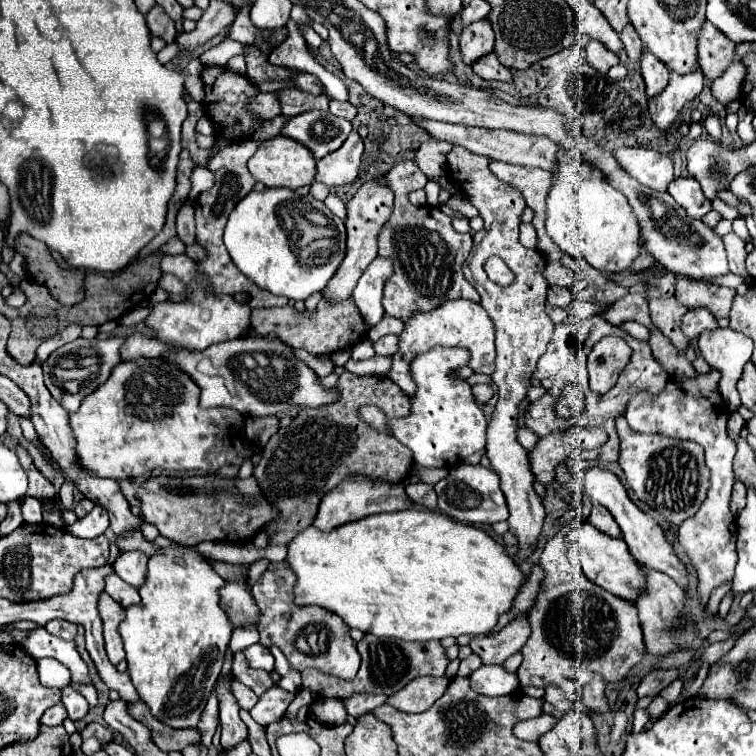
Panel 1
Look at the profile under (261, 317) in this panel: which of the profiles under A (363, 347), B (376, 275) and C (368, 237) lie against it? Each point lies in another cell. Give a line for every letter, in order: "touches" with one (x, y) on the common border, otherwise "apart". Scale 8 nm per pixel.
A: touches (358, 341)
B: touches (359, 313)
C: touches (335, 303)

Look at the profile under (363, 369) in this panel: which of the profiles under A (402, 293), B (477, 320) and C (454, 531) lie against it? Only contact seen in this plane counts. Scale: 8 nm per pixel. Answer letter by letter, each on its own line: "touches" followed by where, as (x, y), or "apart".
A: apart
B: touches (389, 367)
C: apart

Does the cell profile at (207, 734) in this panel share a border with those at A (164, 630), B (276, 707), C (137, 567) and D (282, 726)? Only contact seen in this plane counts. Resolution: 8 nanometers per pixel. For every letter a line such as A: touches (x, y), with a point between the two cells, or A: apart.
A: touches (205, 705)
B: apart
C: apart
D: apart

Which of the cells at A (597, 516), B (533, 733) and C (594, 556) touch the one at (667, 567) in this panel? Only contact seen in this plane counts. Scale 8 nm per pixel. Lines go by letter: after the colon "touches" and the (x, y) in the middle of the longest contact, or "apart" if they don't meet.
A: touches (611, 516)
B: apart
C: touches (628, 549)

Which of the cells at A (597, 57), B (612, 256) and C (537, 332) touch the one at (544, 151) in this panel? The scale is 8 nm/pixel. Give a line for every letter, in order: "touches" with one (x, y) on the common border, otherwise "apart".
A: apart
B: touches (556, 163)
C: touches (473, 151)

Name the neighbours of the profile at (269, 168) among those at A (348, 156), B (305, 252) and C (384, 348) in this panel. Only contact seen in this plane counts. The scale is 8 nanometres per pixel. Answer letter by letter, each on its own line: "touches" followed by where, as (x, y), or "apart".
A: touches (315, 169)
B: touches (282, 187)
C: apart

